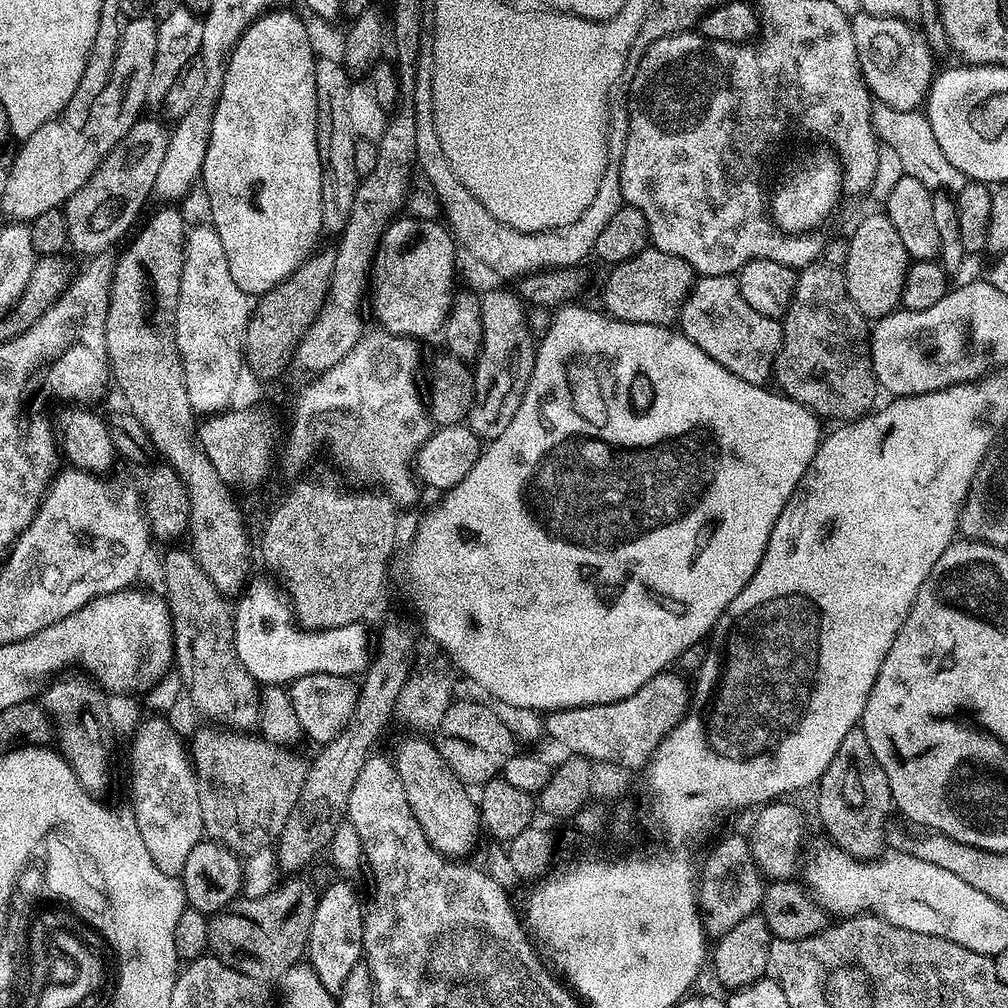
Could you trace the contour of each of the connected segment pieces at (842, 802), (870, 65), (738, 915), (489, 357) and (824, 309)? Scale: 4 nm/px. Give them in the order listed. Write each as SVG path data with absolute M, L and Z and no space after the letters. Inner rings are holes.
M859 726L842 738L838 754L834 754L830 766L820 775L819 788L816 812L825 834L832 839L829 841L855 860L871 861L880 856L886 848L888 815L893 815L894 805L886 770L878 766L878 758L874 758L874 750L870 750L870 742L866 742L866 734Z
M857 11L851 17L854 46L858 50L860 72L868 83L868 90L879 103L890 106L896 112L915 112L925 103L928 89L932 87L934 49L919 27L894 16L875 16L869 12Z
M728 836L716 844L708 856L702 880L698 882L698 903L704 917L704 931L709 937L718 938L738 926L742 918L755 916L760 912L764 900L766 877L754 860L748 845L748 836Z
M492 288L489 292L479 293L482 314L482 340L479 355L474 360L474 402L468 411L466 421L470 431L481 442L491 442L510 426L518 406L523 402L526 386L536 361L534 336L528 333L528 324L524 321L526 305L515 291L504 288Z
M817 262L796 272L796 285L790 306L782 317L784 341L772 364L771 379L775 387L794 402L806 406L817 416L836 420L832 422L851 422L867 416L877 407L878 385L872 372L872 342L870 324L866 317L854 306L846 290L843 271L834 266Z

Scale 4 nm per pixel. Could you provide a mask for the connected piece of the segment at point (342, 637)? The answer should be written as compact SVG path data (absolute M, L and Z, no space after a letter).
M255 580L239 593L234 604L234 615L238 658L257 685L288 686L306 674L356 678L367 672L370 640L368 644L365 625L309 630L298 623L290 600L281 589L279 592L268 580Z

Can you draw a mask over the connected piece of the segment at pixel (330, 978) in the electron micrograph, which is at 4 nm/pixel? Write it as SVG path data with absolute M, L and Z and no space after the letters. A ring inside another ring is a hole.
M332 884L325 892L323 889L319 893L314 922L310 926L306 964L328 992L339 994L342 982L346 982L346 974L361 963L364 955L364 913L355 890L348 884Z

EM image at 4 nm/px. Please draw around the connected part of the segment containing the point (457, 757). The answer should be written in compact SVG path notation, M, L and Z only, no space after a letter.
M457 699L446 710L442 722L436 727L434 743L442 758L451 763L454 774L464 785L482 786L503 773L506 762L518 751L518 738L499 719L492 706L475 704L472 700Z

